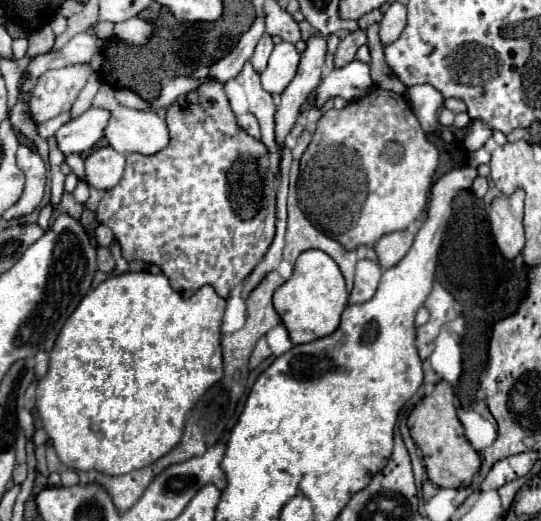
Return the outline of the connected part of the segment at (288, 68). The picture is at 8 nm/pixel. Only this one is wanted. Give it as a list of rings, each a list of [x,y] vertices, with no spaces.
[[[279,42],[269,56],[267,70],[261,74],[263,90],[269,94],[281,94],[293,80],[297,66],[299,66],[299,52],[295,50],[295,46],[289,42]]]

